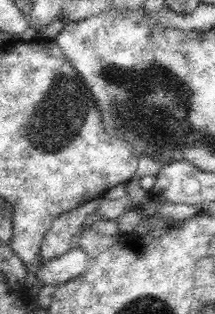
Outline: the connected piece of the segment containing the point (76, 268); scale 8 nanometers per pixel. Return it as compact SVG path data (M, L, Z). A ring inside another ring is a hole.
M71 248L68 253L46 260L40 266L40 270L36 273L38 281L43 286L55 285L58 287L86 271L88 254L80 248Z

